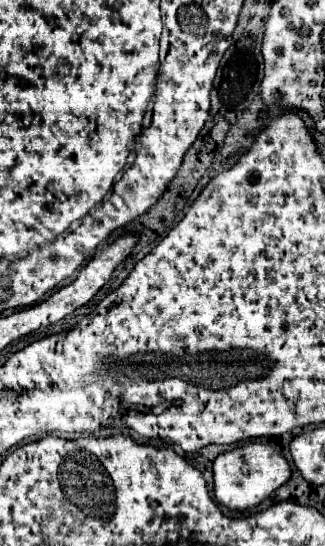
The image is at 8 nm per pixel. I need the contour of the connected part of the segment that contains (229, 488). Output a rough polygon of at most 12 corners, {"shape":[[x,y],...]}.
{"shape":[[270,444],[214,460],[214,496],[230,510],[262,502],[290,480]]}

